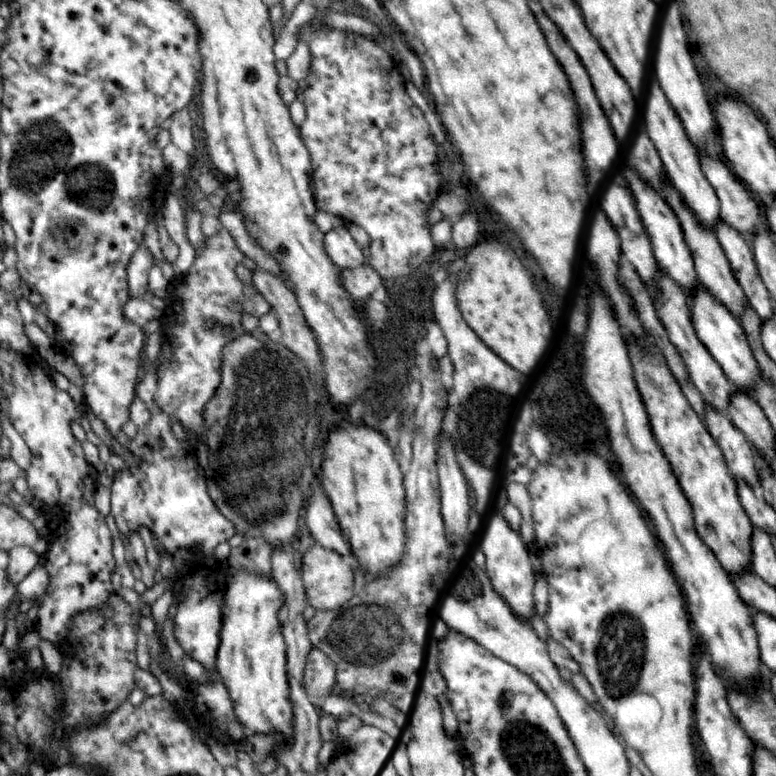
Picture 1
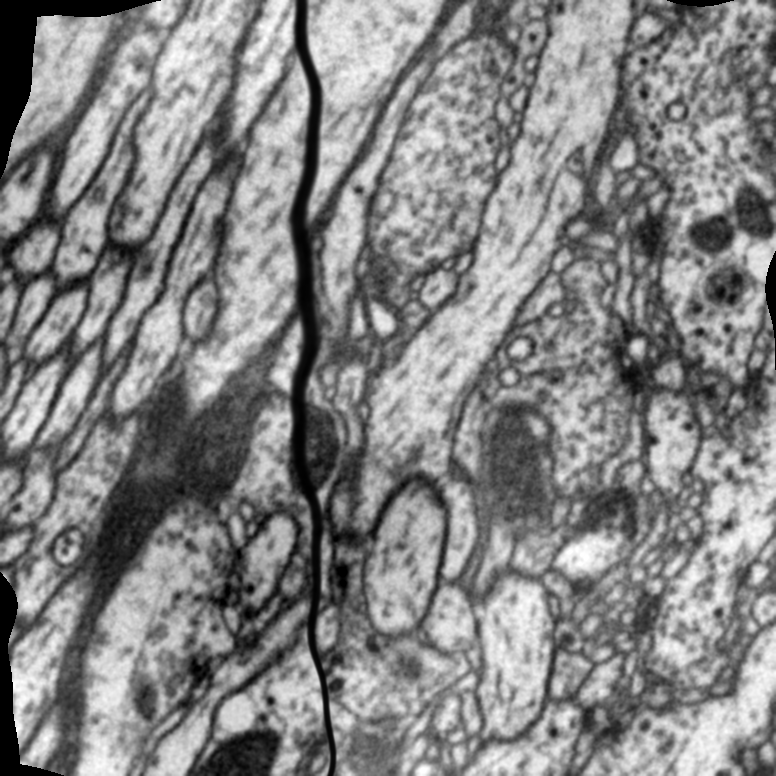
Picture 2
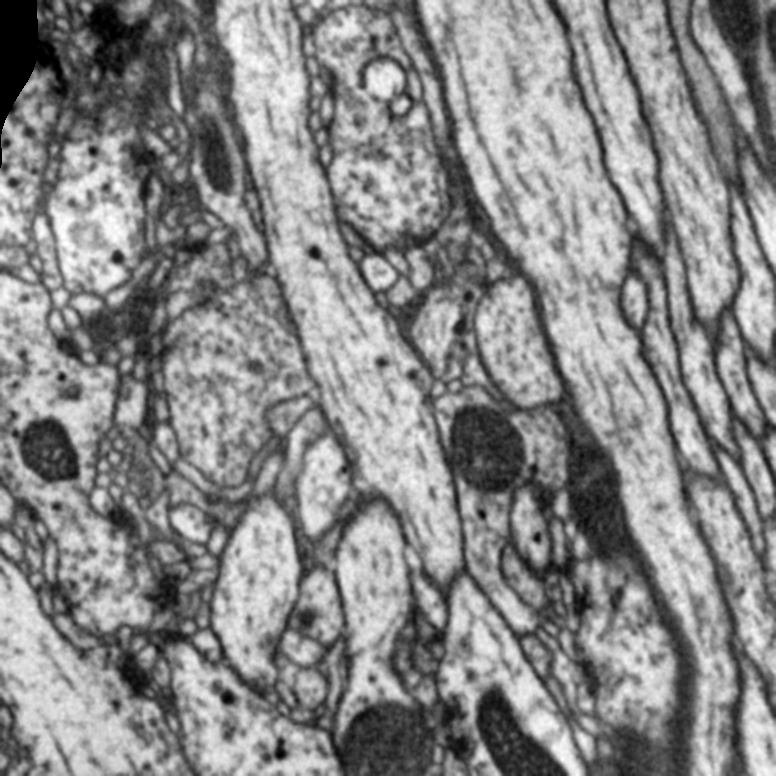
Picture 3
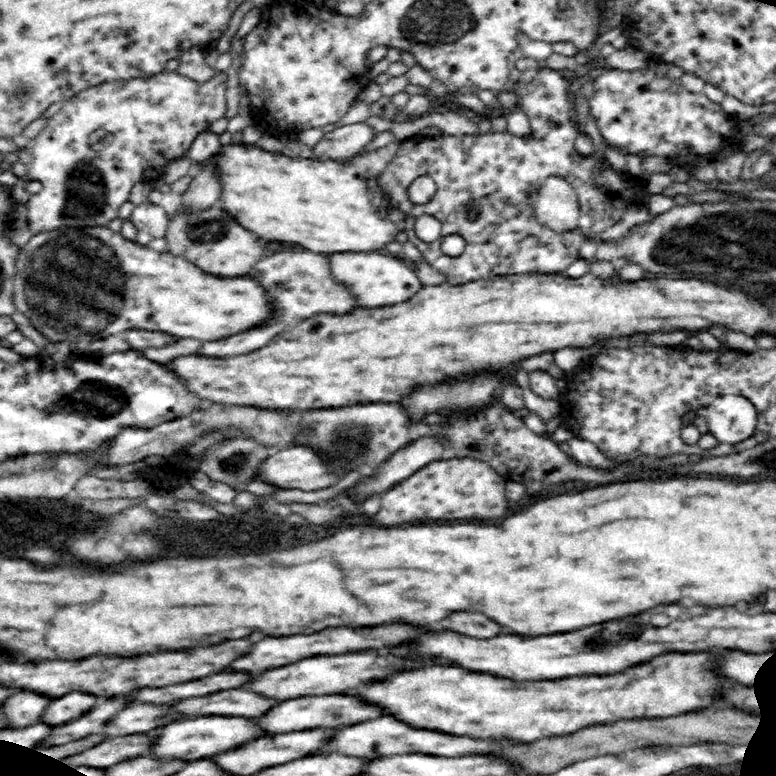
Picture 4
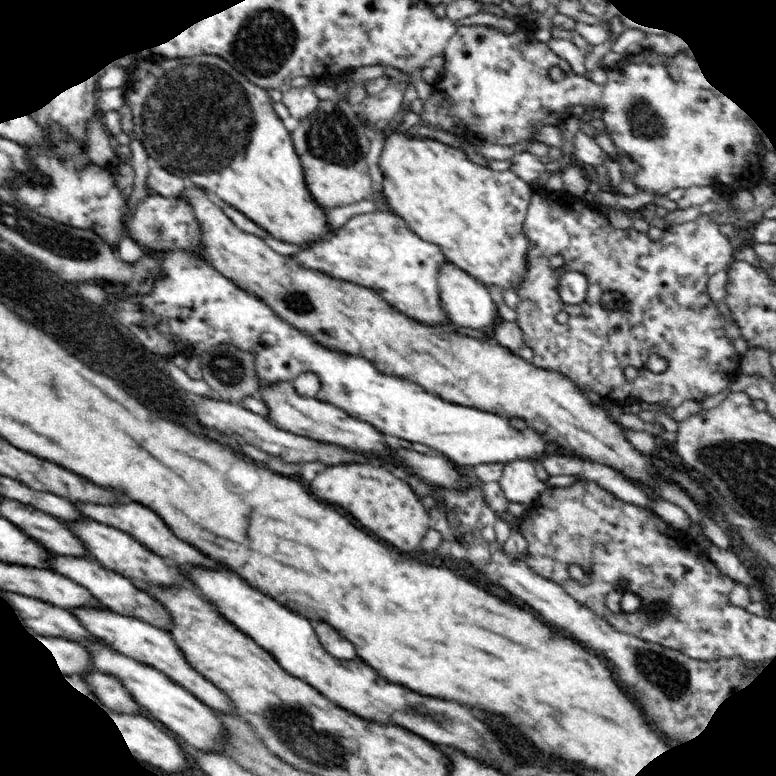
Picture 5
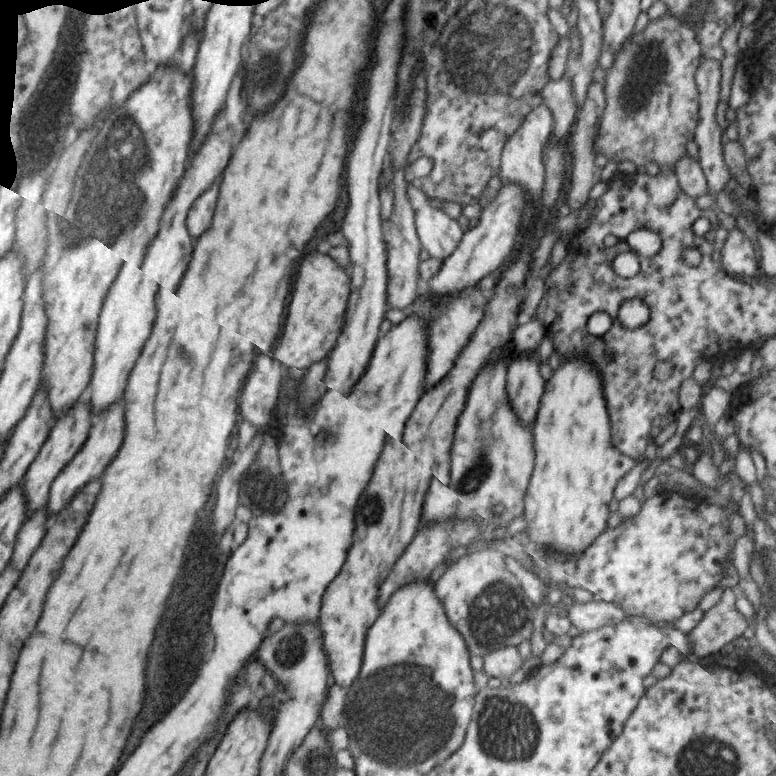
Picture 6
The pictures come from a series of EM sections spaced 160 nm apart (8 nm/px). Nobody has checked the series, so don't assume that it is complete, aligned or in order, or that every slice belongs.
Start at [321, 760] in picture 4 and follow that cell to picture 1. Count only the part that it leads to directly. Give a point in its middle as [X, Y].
[745, 269]

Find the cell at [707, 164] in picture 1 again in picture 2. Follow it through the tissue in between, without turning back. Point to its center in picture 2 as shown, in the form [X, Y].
[33, 254]

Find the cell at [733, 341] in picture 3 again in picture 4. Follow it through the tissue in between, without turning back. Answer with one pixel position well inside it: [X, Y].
[331, 712]

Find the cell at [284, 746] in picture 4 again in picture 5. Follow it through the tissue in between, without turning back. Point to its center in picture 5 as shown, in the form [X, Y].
[60, 592]

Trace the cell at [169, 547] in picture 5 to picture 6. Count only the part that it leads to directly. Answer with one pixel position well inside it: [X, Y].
[105, 437]

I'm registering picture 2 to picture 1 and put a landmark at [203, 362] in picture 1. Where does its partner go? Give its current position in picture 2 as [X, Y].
[575, 408]

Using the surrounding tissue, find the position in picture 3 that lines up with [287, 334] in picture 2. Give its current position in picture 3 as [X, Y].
[553, 342]

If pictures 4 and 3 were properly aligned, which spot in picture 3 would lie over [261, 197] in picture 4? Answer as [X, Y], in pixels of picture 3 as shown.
[258, 580]

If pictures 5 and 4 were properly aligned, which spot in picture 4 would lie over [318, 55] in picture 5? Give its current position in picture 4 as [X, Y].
[136, 159]

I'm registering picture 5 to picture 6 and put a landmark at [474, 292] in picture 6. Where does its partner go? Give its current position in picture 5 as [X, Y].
[513, 417]

